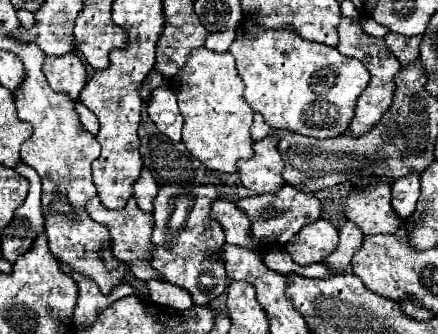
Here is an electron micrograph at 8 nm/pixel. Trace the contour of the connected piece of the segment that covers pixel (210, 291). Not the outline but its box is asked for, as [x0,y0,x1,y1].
[152,185,228,305]

